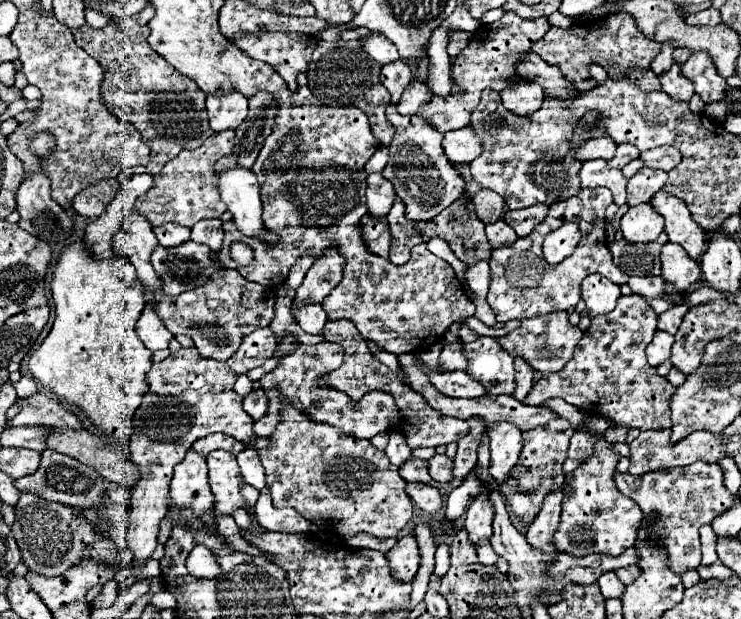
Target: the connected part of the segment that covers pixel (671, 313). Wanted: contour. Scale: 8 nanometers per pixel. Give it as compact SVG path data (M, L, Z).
M674 304L670 310L662 312L658 316L658 330L664 330L668 334L674 334L682 322L682 316L688 312L686 304Z

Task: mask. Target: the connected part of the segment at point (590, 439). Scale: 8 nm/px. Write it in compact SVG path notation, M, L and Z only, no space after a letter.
M576 432L576 434L572 436L572 440L570 440L568 458L578 460L578 462L588 460L588 458L592 456L592 452L594 452L594 444L596 444L596 440L598 440L598 438L602 438L602 436L592 436L592 434L588 436L588 434Z

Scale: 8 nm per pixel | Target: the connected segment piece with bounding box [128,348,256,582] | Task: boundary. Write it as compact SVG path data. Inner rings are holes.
M196 348L178 350L170 354L164 362L152 364L148 376L148 394L144 410L136 410L132 420L130 438L130 458L140 468L142 480L132 488L132 514L128 542L134 552L132 558L132 578L140 580L144 564L152 558L156 548L156 536L160 532L160 520L166 516L168 506L168 484L172 480L172 470L180 460L184 460L192 442L222 432L240 440L246 448L254 448L256 436L252 436L252 418L242 408L242 398L234 392L236 374L226 362L210 362L200 358Z

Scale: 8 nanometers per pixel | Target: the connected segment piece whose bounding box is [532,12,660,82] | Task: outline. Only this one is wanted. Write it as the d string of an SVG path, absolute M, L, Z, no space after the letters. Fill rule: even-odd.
M618 12L618 14L604 16L598 22L596 20L588 22L588 26L572 26L566 30L552 26L544 34L544 38L532 46L532 50L548 64L556 64L568 80L580 82L588 78L590 62L608 68L610 78L624 76L626 70L632 66L648 68L654 56L660 52L660 44L654 40L648 40L648 36L644 36L636 28L636 20L632 20L632 16L628 16L626 12Z

